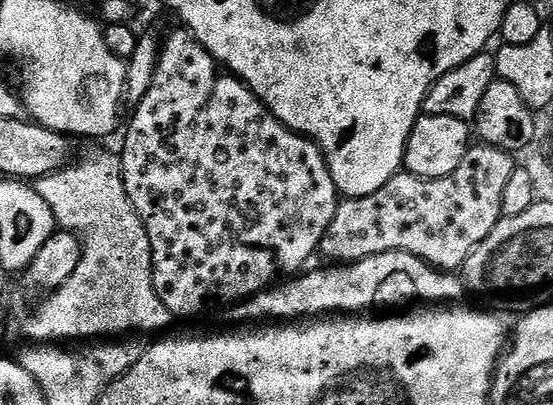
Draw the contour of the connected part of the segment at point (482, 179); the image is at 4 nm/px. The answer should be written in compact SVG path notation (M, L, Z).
M486 144L472 145L465 160L457 167L457 172L449 172L449 176L440 178L418 178L415 174L400 172L392 176L377 192L369 192L369 196L360 198L343 198L337 212L333 216L333 224L325 228L321 254L335 264L360 262L374 254L384 254L400 250L417 256L422 262L428 262L436 270L448 272L458 271L467 263L468 254L472 254L497 228L501 212L501 196L505 196L505 188L509 176L517 169L515 159L508 151L499 150L496 146Z

